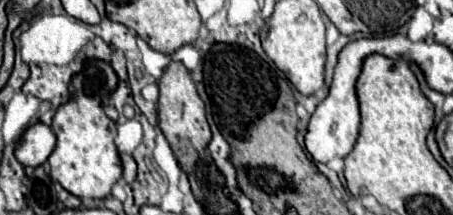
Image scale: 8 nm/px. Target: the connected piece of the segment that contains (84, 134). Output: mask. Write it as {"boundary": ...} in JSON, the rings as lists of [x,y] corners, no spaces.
{"boundary":[[[87,60],[83,64],[83,70],[73,74],[73,78],[71,78],[73,94],[69,96],[69,100],[65,104],[61,104],[55,110],[51,130],[57,136],[57,144],[55,144],[55,150],[51,152],[51,156],[47,160],[49,174],[67,192],[71,192],[79,198],[105,198],[111,192],[111,186],[121,178],[121,160],[119,160],[119,154],[117,154],[117,148],[115,148],[115,142],[113,142],[113,138],[117,134],[117,126],[115,126],[113,120],[107,118],[107,114],[103,110],[103,100],[107,100],[109,90],[115,92],[117,86],[119,86],[119,76],[113,70],[111,62],[107,62],[107,60]]]}

